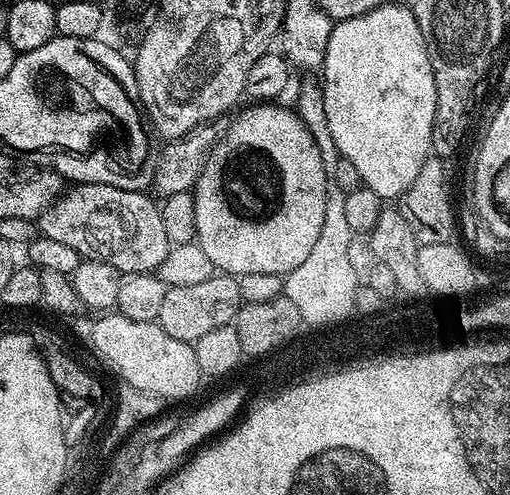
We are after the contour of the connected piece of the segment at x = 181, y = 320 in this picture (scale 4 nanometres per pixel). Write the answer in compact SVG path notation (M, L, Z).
M215 274L193 286L167 287L156 323L164 330L164 334L193 342L212 330L220 330L220 326L233 324L242 306L237 279L229 274Z

